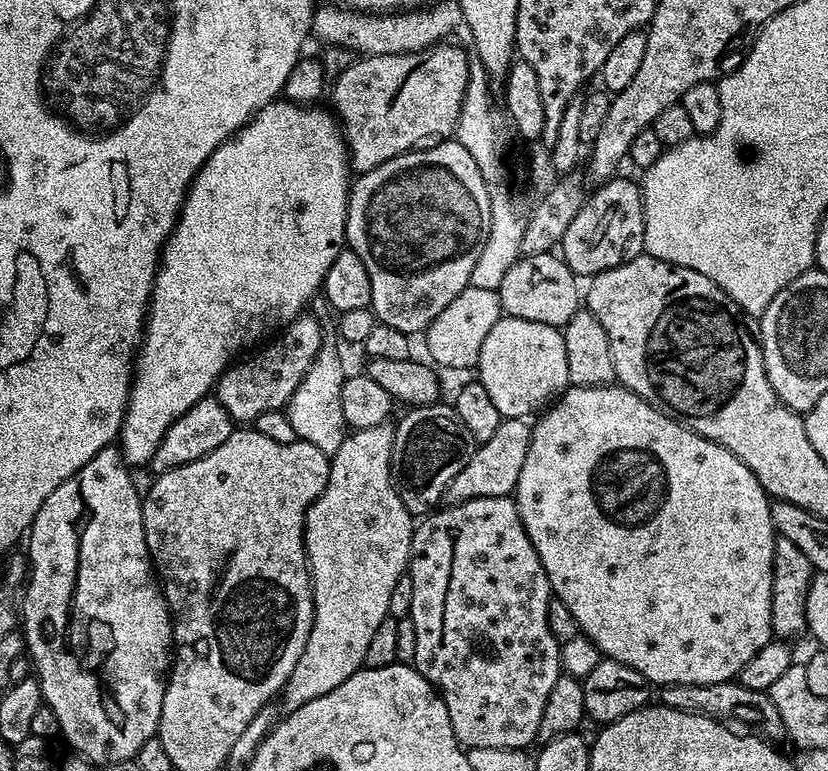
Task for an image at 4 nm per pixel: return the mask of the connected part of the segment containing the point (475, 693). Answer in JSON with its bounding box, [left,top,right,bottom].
[407,496,562,749]

